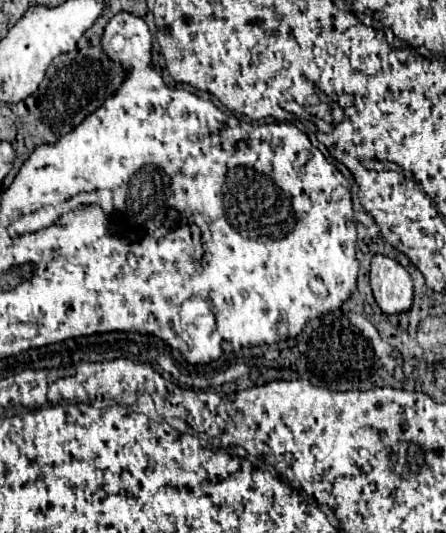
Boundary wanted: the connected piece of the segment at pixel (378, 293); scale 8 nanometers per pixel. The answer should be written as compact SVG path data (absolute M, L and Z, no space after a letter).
M374 255L370 267L370 285L378 307L384 313L404 313L412 307L410 273L386 255Z

